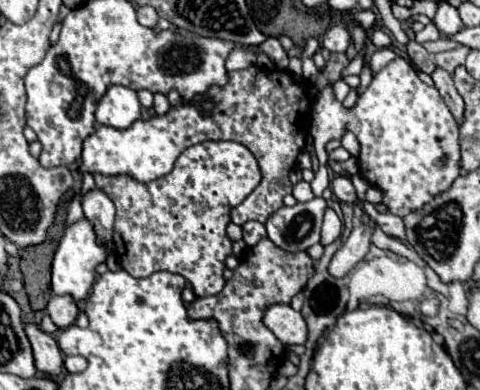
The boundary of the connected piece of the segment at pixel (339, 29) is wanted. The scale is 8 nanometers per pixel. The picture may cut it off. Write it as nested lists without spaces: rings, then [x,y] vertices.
[[[333,25],[323,35],[323,47],[331,53],[345,53],[349,45],[351,45],[351,35],[349,29],[343,25]]]

